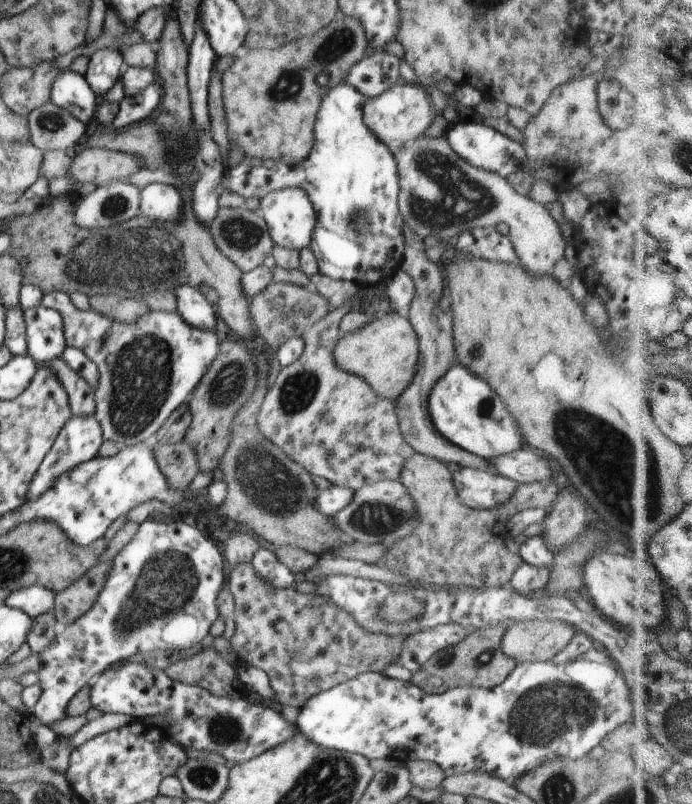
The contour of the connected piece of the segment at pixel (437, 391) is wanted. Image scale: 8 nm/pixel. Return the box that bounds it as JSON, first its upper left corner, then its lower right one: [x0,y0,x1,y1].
[426,366,526,458]

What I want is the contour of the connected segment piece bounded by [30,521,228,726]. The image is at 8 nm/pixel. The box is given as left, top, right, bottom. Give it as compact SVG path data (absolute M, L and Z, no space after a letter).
M145 521L140 524L134 538L110 561L110 570L106 572L104 586L94 605L74 622L61 626L50 646L38 654L42 668L36 674L42 692L30 715L36 716L44 726L50 726L65 718L68 702L111 666L136 655L141 660L148 659L152 650L160 646L190 649L203 642L219 616L216 598L227 578L225 559L202 527L194 528L177 521L170 524Z

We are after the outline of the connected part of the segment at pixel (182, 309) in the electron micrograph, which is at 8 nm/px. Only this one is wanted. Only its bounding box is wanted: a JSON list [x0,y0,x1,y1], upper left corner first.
[172,284,217,330]

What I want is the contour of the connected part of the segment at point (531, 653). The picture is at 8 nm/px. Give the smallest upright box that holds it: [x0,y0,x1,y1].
[502,620,576,664]

